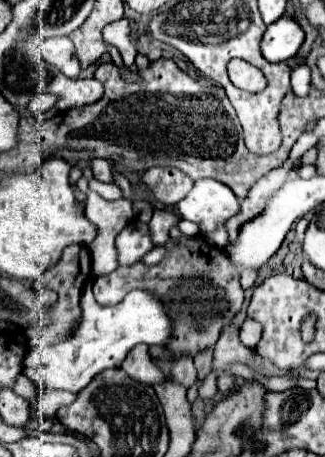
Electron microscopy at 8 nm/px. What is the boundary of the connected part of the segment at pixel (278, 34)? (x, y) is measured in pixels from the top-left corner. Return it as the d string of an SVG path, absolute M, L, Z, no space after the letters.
M281 17L279 21L267 27L261 41L261 53L271 63L287 61L299 51L303 41L305 41L305 33L301 25L289 17Z

